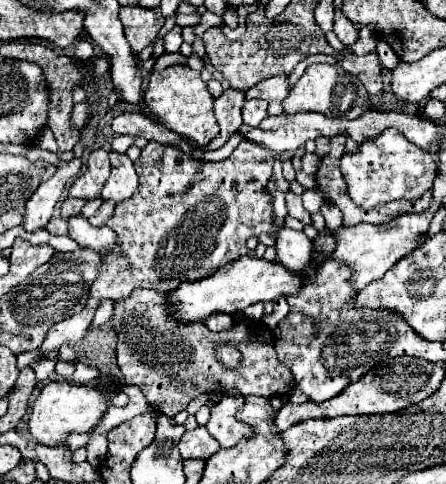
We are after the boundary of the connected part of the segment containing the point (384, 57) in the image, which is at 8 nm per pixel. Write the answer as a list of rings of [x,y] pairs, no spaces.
[[[379,42],[377,44],[377,54],[379,54],[379,62],[381,62],[381,68],[391,72],[391,68],[395,68],[395,64],[399,64],[399,58],[395,56],[395,52],[391,50],[389,44],[385,42]]]

